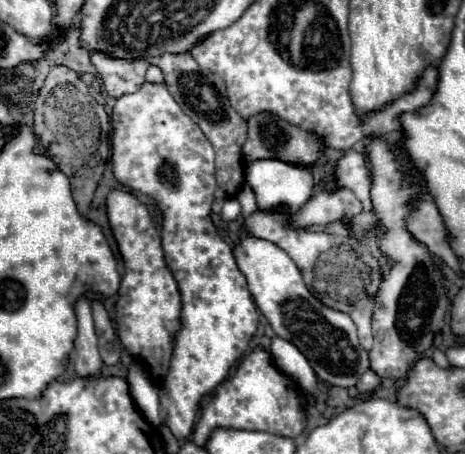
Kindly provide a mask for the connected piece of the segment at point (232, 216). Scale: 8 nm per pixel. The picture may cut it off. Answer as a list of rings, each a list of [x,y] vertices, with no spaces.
[[[235,197],[227,199],[225,205],[223,205],[223,209],[221,209],[221,219],[223,219],[223,221],[235,221],[239,215],[241,215],[241,205],[239,205],[239,201],[237,201]]]

